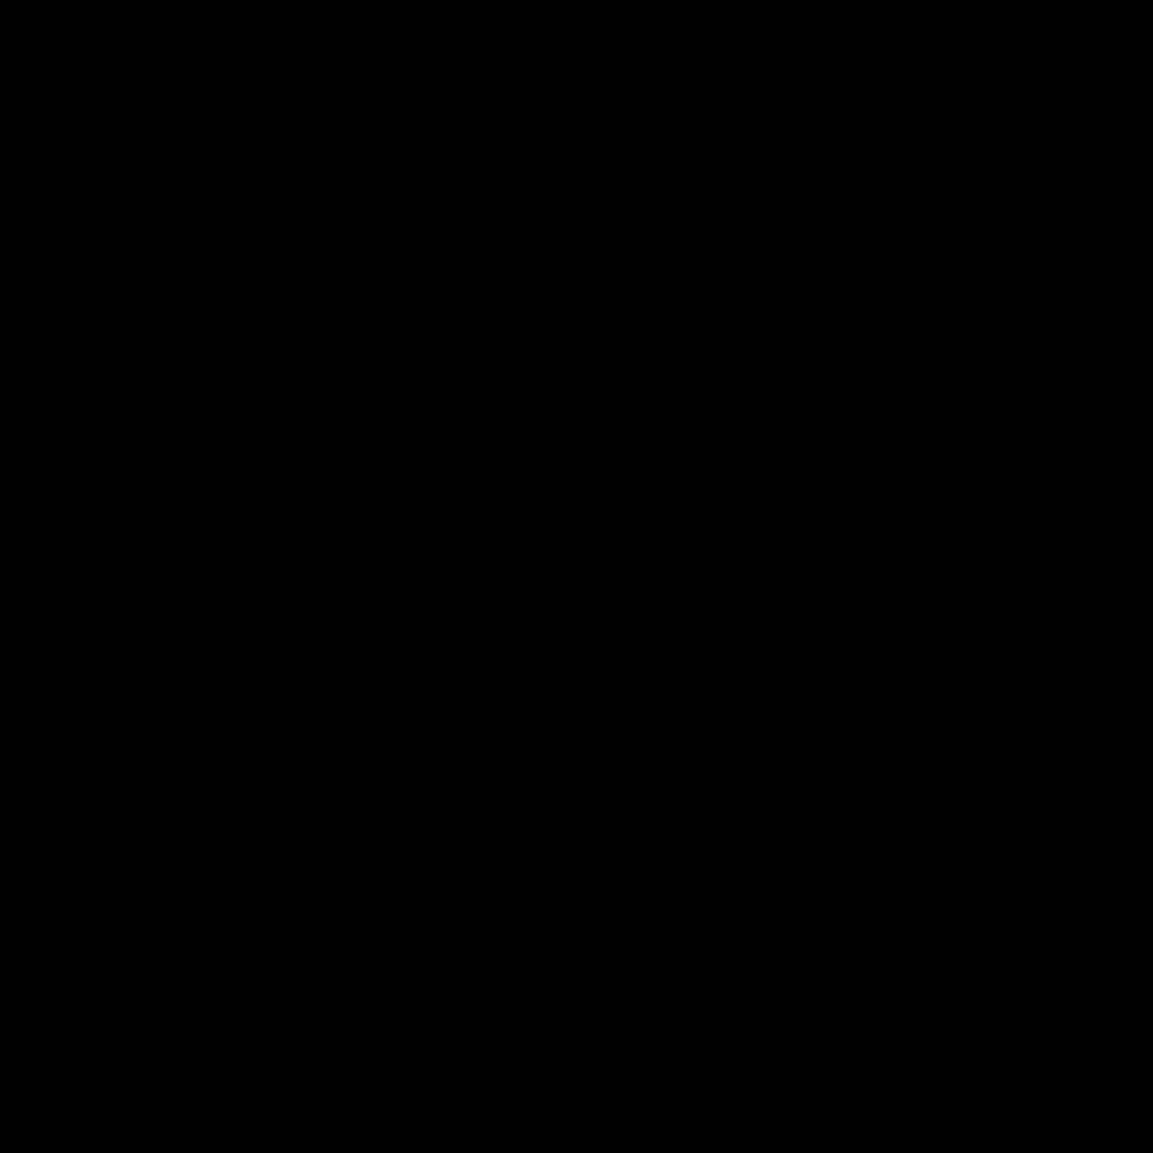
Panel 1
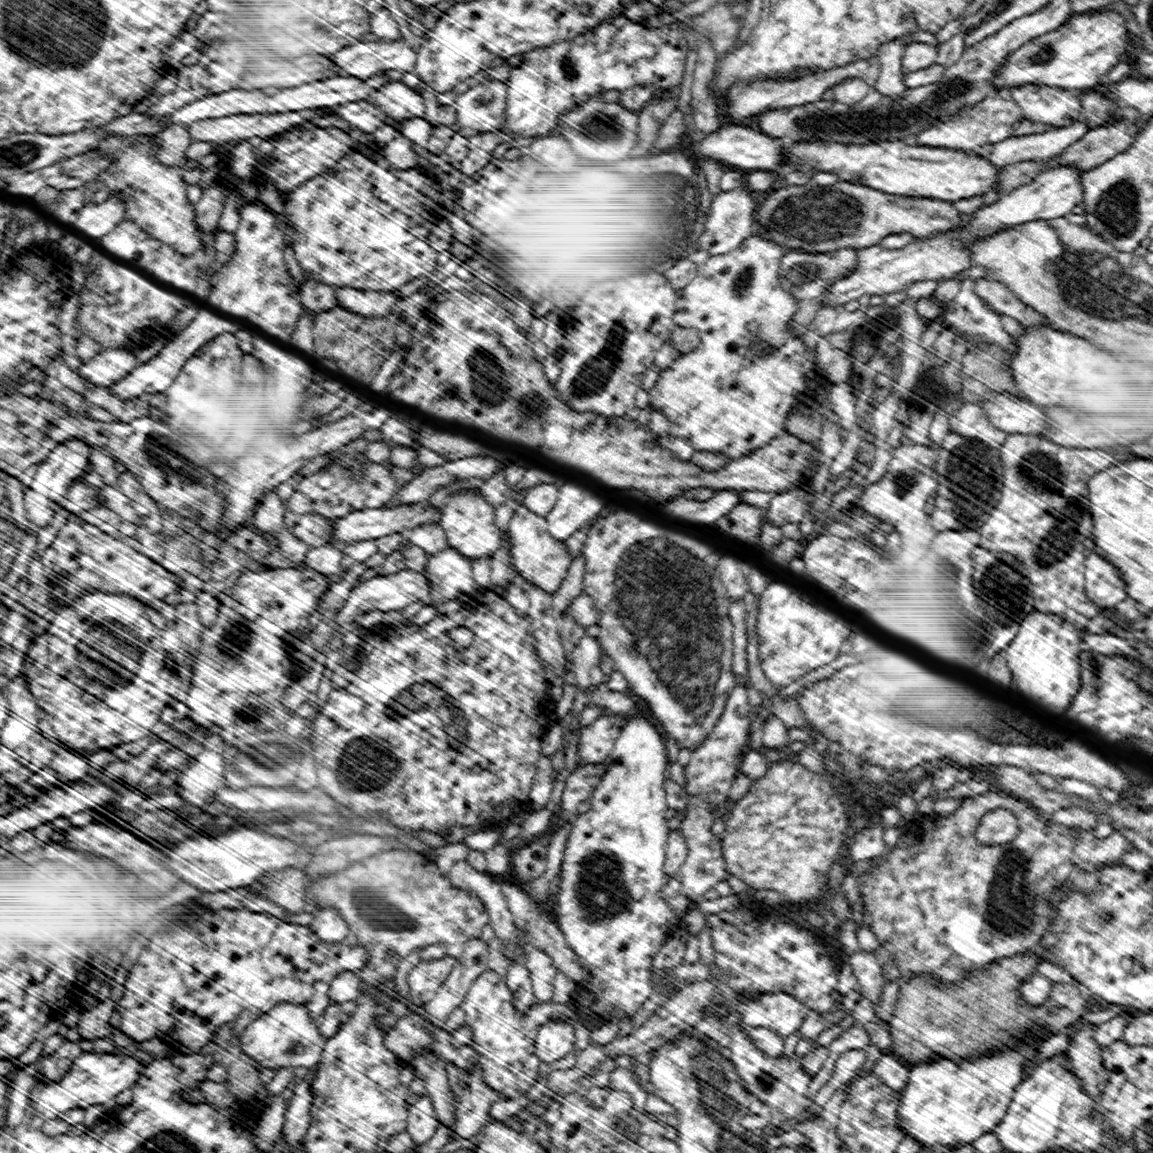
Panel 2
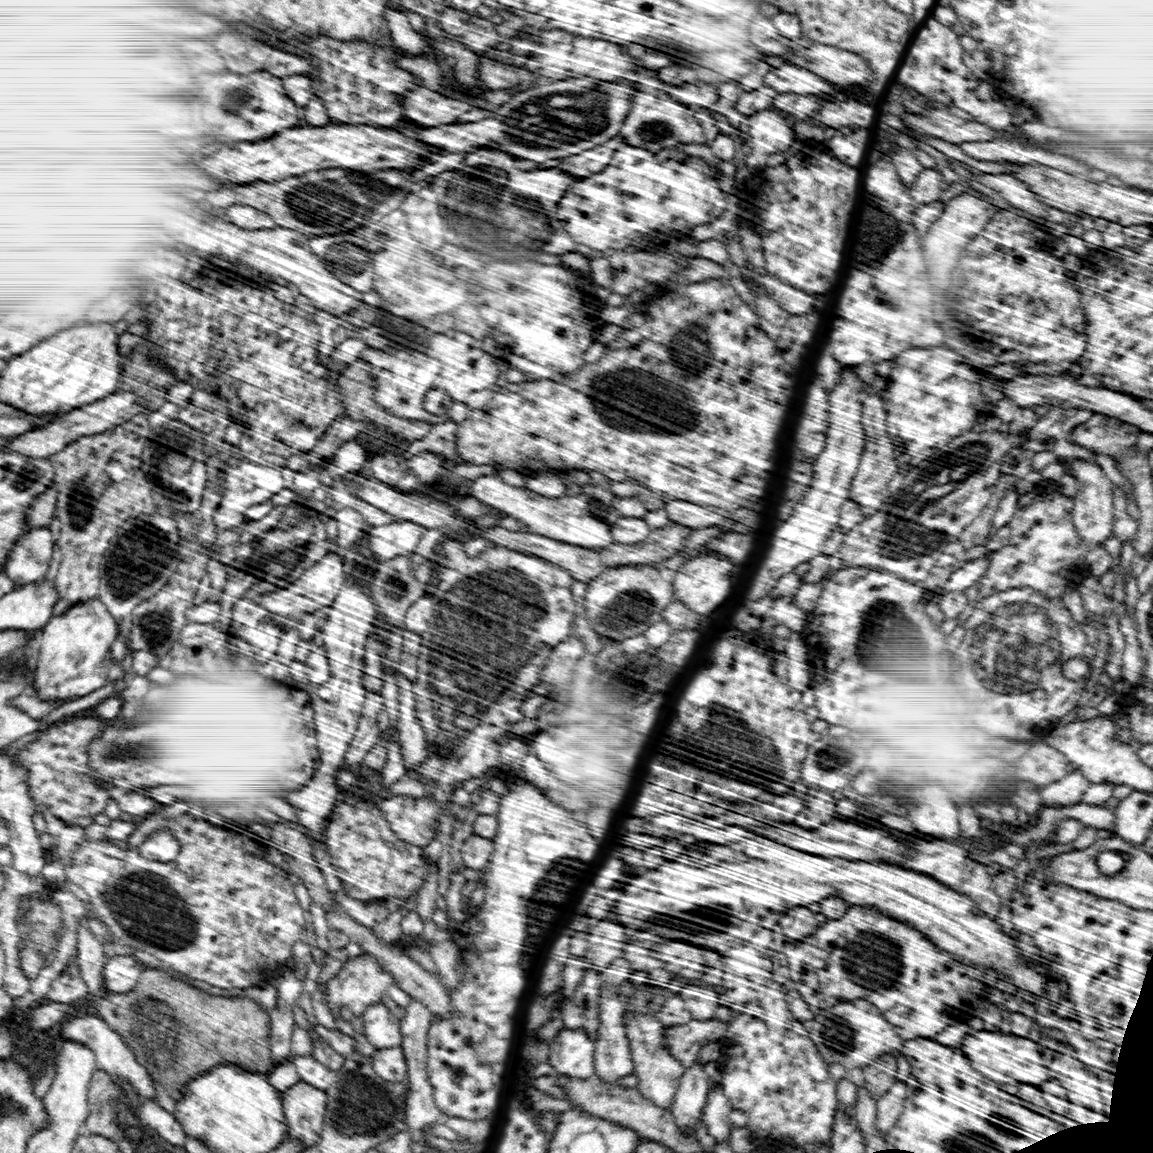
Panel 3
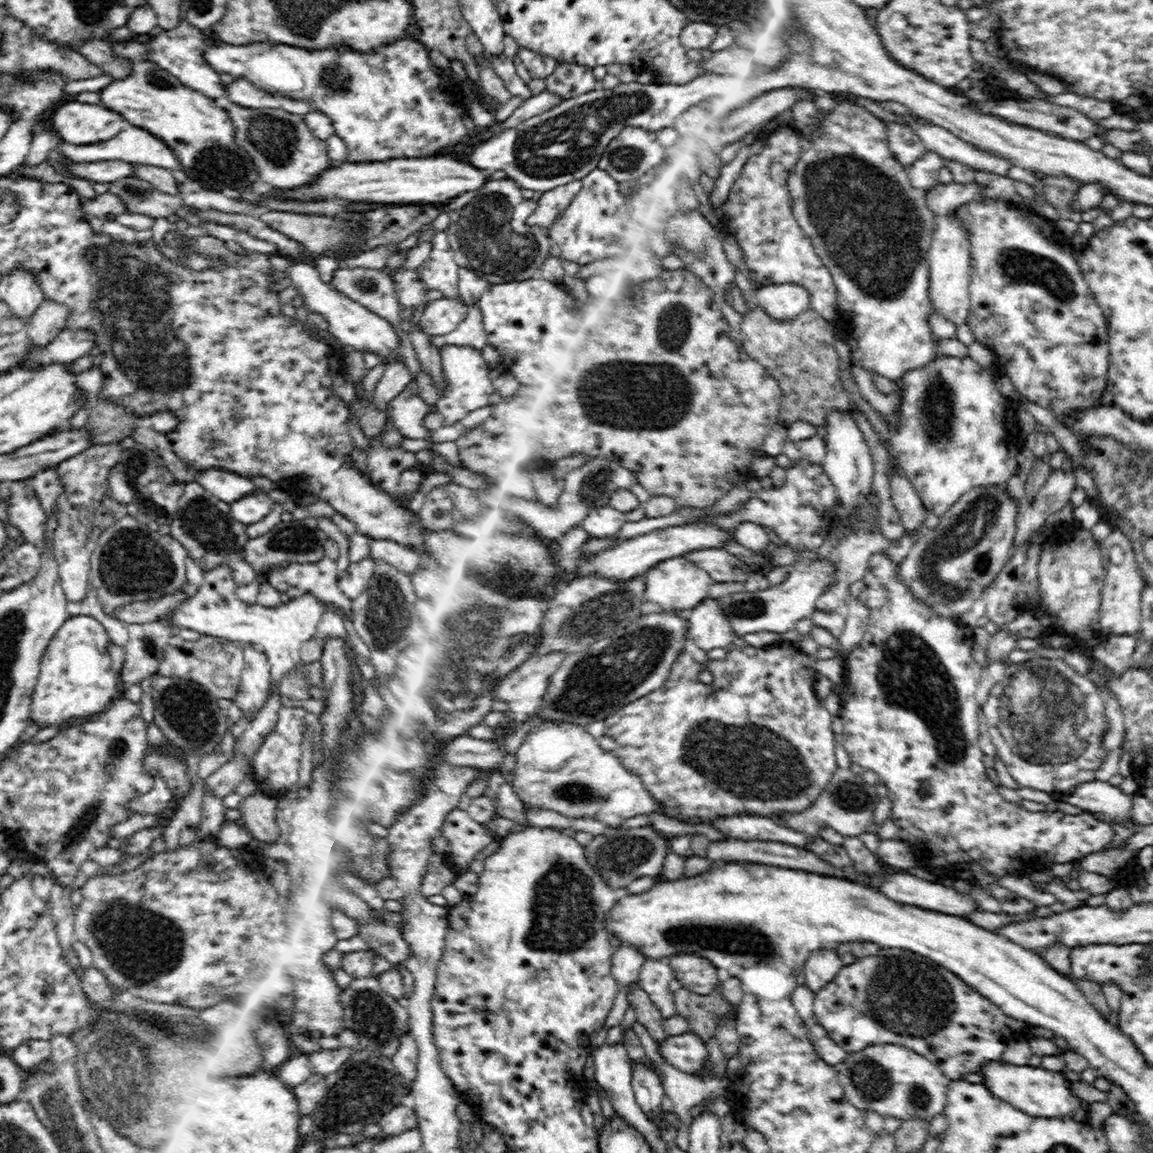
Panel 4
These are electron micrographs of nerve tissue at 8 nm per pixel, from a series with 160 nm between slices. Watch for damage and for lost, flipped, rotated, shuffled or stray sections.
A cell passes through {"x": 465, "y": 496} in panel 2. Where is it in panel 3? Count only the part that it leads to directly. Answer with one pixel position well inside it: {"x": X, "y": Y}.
{"x": 703, "y": 586}

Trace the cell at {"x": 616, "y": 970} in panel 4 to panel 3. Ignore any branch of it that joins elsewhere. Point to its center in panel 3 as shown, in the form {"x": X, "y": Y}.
{"x": 607, "y": 939}

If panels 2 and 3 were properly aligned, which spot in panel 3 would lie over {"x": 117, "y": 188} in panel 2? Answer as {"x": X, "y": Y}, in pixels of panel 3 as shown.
{"x": 1025, "y": 180}

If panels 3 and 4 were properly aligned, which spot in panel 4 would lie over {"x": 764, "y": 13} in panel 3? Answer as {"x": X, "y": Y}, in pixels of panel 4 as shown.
{"x": 711, "y": 16}

